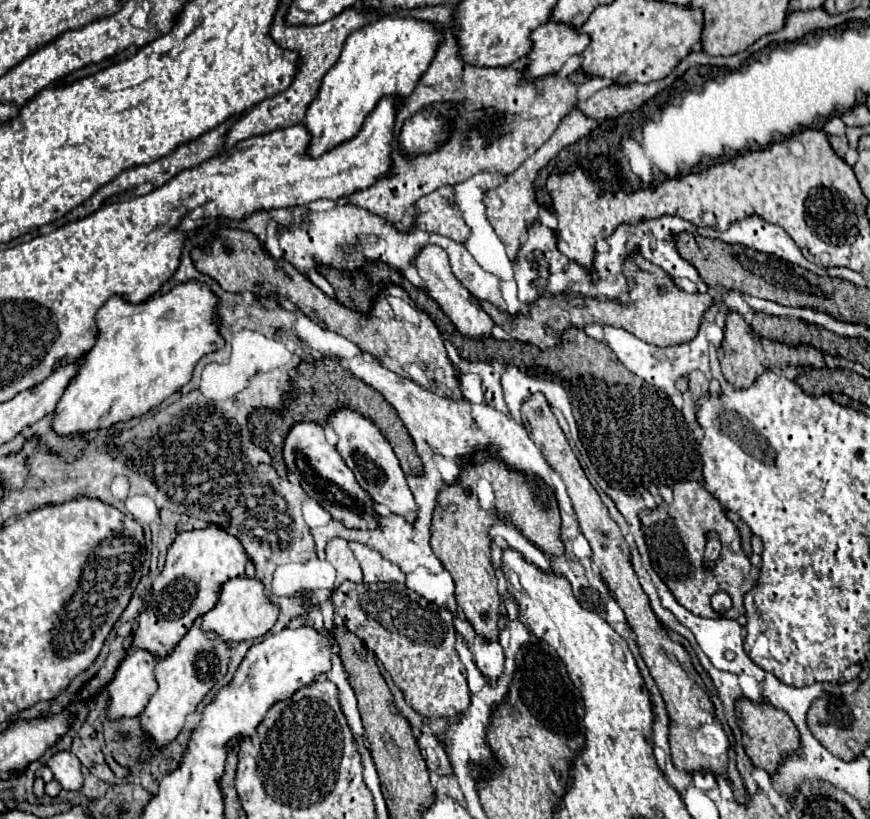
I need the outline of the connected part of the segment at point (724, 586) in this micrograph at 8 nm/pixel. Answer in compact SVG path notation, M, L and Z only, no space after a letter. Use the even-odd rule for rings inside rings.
M677 480L671 486L671 490L673 490L673 502L659 504L651 510L639 512L639 520L641 520L643 534L645 534L653 570L667 584L675 600L681 606L685 606L689 612L703 616L703 618L719 618L719 616L739 618L741 614L745 614L743 596L755 586L759 578L759 568L751 566L749 558L743 554L741 536L735 524L727 518L721 504L711 494L707 494L707 490L699 482ZM709 530L715 530L723 544L721 556L713 566L703 564L705 536ZM719 590L727 592L733 600L731 610L725 614L717 614L709 604L711 596Z

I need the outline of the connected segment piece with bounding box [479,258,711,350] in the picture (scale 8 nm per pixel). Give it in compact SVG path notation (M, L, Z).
M633 258L623 264L623 274L625 274L627 286L629 286L629 298L631 298L629 306L623 306L613 300L599 302L597 298L577 298L575 304L567 304L565 298L559 298L559 296L541 296L539 300L529 304L529 314L523 314L523 312L509 314L509 312L499 310L497 306L493 306L487 300L479 300L479 304L495 320L495 324L501 326L511 338L535 344L541 350L557 344L559 334L567 326L585 326L589 322L623 328L623 330L635 334L637 338L641 338L643 342L655 344L655 346L683 344L683 342L689 342L697 334L699 320L711 304L709 294L687 294L687 292L679 290L673 284L673 280L669 278L669 274L665 274L661 268L657 268L657 274L643 272Z

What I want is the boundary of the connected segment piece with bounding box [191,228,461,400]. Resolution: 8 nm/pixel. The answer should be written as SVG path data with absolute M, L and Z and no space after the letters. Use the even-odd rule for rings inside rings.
M219 228L213 234L209 250L201 250L199 246L195 246L191 250L191 260L201 274L207 274L213 280L217 280L217 284L223 290L227 290L227 292L253 292L255 296L281 294L281 296L289 298L297 306L297 310L301 310L305 316L309 316L315 324L319 324L325 330L333 330L333 332L345 336L347 340L357 344L363 352L377 356L381 360L381 364L387 366L389 370L405 376L403 368L409 362L415 362L427 372L427 378L431 380L431 388L439 396L447 396L453 400L461 398L461 390L457 388L455 368L453 368L451 360L447 358L443 338L441 338L437 326L433 324L433 320L423 310L419 310L421 312L419 326L413 326L411 322L405 322L405 320L395 316L395 312L387 300L389 296L397 296L405 302L411 302L407 292L401 286L387 284L375 296L369 314L355 312L355 310L343 306L341 302L337 302L335 298L329 298L323 290L319 290L305 274L301 274L287 260L283 260L283 258L275 260L263 248L263 244L257 240L257 236L253 232L241 230L241 228Z

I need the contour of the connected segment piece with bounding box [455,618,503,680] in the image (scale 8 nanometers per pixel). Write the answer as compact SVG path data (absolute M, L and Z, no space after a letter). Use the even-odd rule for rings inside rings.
M455 618L455 630L469 644L469 650L473 652L475 664L481 674L491 680L499 678L503 666L503 648L499 640L487 640L485 636L479 636L467 618Z

